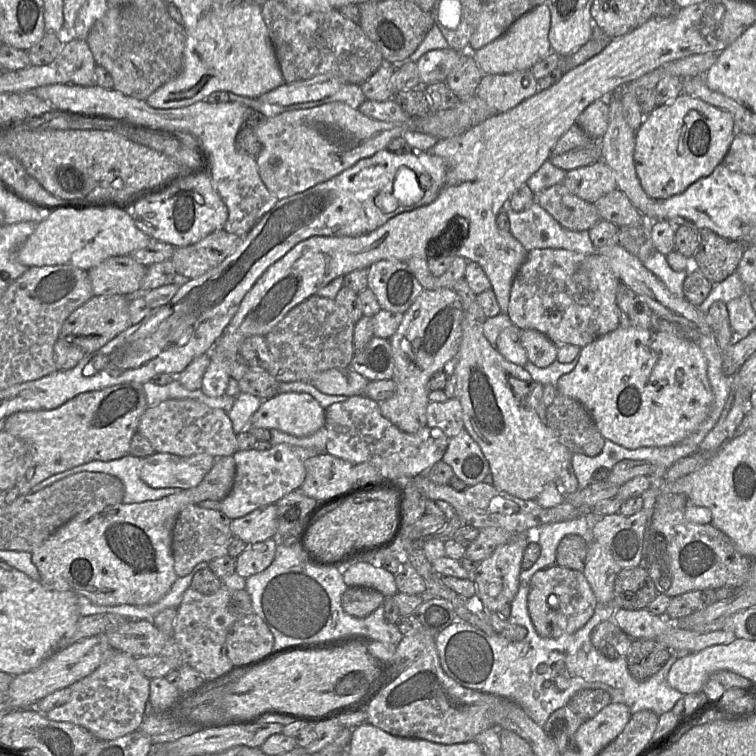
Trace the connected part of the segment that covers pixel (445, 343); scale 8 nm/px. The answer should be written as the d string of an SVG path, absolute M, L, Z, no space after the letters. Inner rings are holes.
M424 289L405 312L397 331L389 339L394 358L392 380L396 390L392 397L378 403L380 413L400 430L412 434L427 426L426 410L430 402L428 382L435 372L443 370L444 365L458 353L464 313L462 300L453 289Z

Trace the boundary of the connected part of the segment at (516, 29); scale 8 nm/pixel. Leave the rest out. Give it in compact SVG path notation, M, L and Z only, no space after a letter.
M546 3L536 6L520 18L499 38L473 52L473 59L483 74L507 74L531 69L552 51L549 40L551 11Z

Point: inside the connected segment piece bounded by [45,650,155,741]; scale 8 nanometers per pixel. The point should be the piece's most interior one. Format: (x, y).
(113, 701)

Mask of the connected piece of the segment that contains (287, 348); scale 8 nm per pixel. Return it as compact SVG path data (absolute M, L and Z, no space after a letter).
M313 295L294 307L270 332L265 339L271 354L268 372L278 382L312 382L312 379L325 370L344 368L350 365L354 355L354 324L347 312L335 300Z

